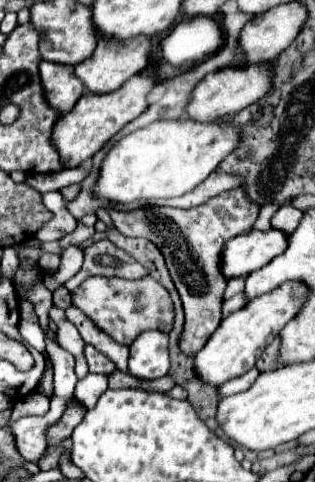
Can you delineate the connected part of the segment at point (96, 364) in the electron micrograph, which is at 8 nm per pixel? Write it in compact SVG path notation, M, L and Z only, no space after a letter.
M92 345L84 347L85 357L88 363L89 373L109 375L114 371L114 363Z

